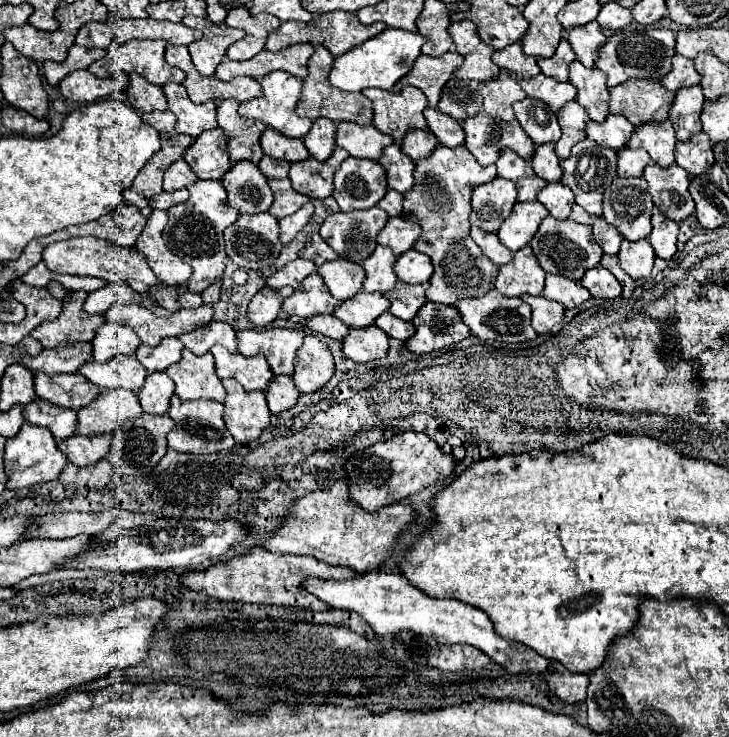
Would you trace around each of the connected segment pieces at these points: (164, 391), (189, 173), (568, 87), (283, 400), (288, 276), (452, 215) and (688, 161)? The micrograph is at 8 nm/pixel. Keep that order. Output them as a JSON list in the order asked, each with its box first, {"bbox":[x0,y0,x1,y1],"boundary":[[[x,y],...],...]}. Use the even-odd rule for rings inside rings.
[{"bbox":[139,372,175,414],"boundary":[[[153,372],[145,378],[145,384],[139,392],[139,402],[143,412],[147,414],[165,414],[169,408],[169,400],[175,392],[173,382],[165,372]]]},{"bbox":[163,160,197,192],"boundary":[[[177,160],[173,162],[167,170],[165,170],[165,178],[163,178],[163,190],[165,192],[173,192],[173,190],[181,190],[187,188],[189,184],[197,182],[197,176],[193,174],[193,170],[189,168],[189,164],[185,160]]]},{"bbox":[519,74,577,112],"boundary":[[[537,74],[529,80],[519,80],[519,84],[529,98],[543,100],[553,112],[559,112],[561,106],[575,100],[577,96],[577,88],[571,82],[555,82],[545,74]]]},{"bbox":[265,376,299,414],"boundary":[[[275,376],[273,382],[269,384],[265,396],[269,402],[269,410],[273,414],[281,414],[283,410],[289,410],[297,404],[299,390],[295,388],[291,376]]]},{"bbox":[267,260,315,290],"boundary":[[[293,260],[285,268],[277,270],[271,278],[267,278],[267,286],[273,288],[273,290],[285,288],[285,286],[297,288],[297,286],[301,286],[301,282],[309,274],[313,274],[313,270],[315,270],[313,262],[309,262],[309,260]]]},{"bbox":[401,146,499,306],"boundary":[[[437,146],[429,158],[415,162],[415,186],[409,194],[405,194],[401,216],[423,228],[423,234],[413,248],[427,254],[435,268],[425,292],[429,302],[455,306],[459,300],[477,298],[495,288],[493,282],[499,268],[481,252],[477,244],[473,244],[469,236],[471,192],[473,188],[491,182],[495,176],[495,164],[477,164],[465,146]]]},{"bbox":[675,132,713,176],"boundary":[[[699,132],[687,142],[677,142],[675,158],[681,168],[685,168],[691,176],[699,176],[713,168],[713,144],[705,132]]]}]

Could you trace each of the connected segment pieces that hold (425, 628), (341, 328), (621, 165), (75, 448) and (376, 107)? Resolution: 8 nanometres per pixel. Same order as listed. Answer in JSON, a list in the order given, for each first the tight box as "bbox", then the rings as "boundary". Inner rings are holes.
[{"bbox":[303,568,551,672],"boundary":[[[381,568],[355,576],[353,580],[307,578],[303,582],[303,588],[333,608],[359,612],[361,618],[367,620],[369,626],[383,636],[395,634],[399,630],[413,630],[421,636],[433,636],[439,644],[471,644],[485,652],[491,660],[507,668],[509,672],[531,672],[535,668],[537,672],[551,670],[551,662],[535,654],[525,644],[499,638],[499,634],[493,630],[493,622],[487,618],[483,610],[477,610],[475,606],[463,604],[459,600],[435,600],[421,592],[419,588],[411,586],[409,580],[399,572],[387,572],[385,568]]]},{"bbox":[289,314,349,340],"boundary":[[[329,314],[313,316],[313,318],[297,318],[297,316],[291,316],[289,320],[305,326],[305,328],[309,328],[311,332],[315,332],[319,336],[327,336],[327,338],[335,338],[335,340],[343,340],[345,334],[349,332],[349,326],[345,322],[341,322],[339,318],[329,316]]]},{"bbox":[617,148,651,178],"boundary":[[[621,148],[617,152],[619,162],[617,162],[617,172],[621,178],[629,176],[641,176],[643,168],[651,162],[649,154],[645,150],[631,150],[631,148]]]},{"bbox":[57,434,109,468],"boundary":[[[101,434],[101,436],[71,436],[65,438],[61,442],[57,442],[59,450],[65,452],[67,460],[79,468],[85,466],[93,466],[97,464],[101,458],[105,458],[107,450],[109,450],[109,434]]]},{"bbox":[363,88,427,144],"boundary":[[[367,88],[363,94],[373,102],[373,124],[381,132],[391,134],[397,144],[401,142],[401,138],[405,138],[405,134],[409,130],[427,128],[427,122],[425,122],[425,116],[423,116],[423,110],[427,108],[427,98],[421,90],[403,88],[401,94],[395,94],[395,92],[385,92],[385,90],[379,90],[379,88]]]}]

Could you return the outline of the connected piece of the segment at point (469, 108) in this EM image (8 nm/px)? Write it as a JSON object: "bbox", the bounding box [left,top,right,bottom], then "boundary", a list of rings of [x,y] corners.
{"bbox":[437,76,481,122],"boundary":[[[453,76],[443,88],[437,108],[463,122],[465,118],[471,118],[481,110],[481,94],[477,94],[477,90],[469,86],[469,82]]]}

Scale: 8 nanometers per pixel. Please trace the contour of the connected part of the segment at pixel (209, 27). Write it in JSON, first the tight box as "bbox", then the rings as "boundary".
{"bbox":[189,20,245,76],"boundary":[[[205,20],[203,38],[189,44],[189,54],[195,68],[205,76],[213,76],[217,66],[225,60],[227,48],[243,36],[245,32],[239,28],[231,28],[227,24],[213,24]]]}

